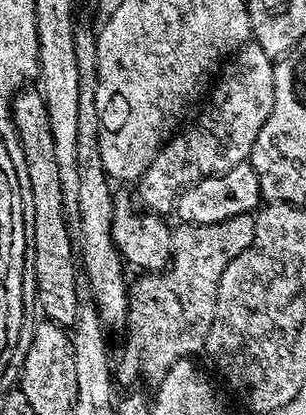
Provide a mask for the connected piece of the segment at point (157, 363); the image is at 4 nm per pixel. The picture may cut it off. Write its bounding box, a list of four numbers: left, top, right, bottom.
[117,212,255,386]

